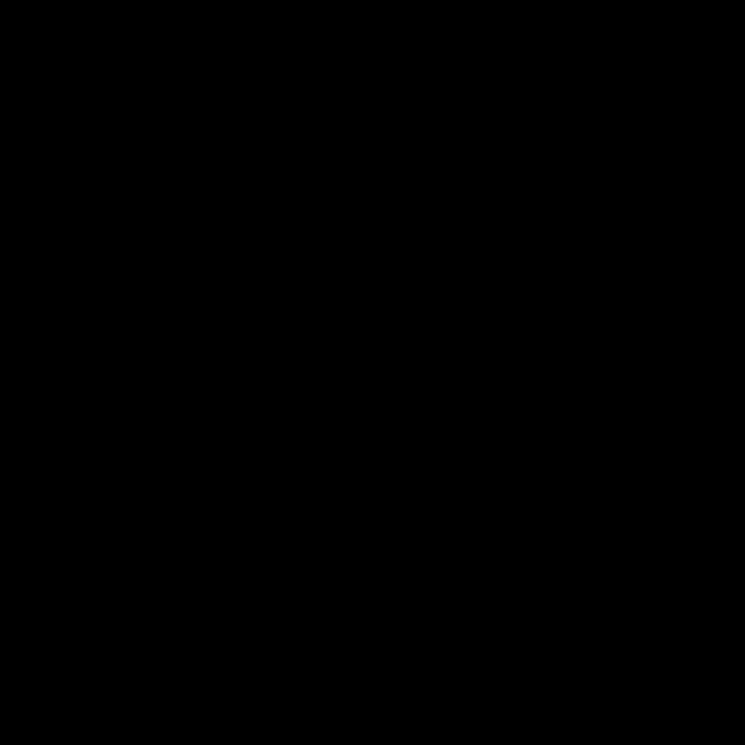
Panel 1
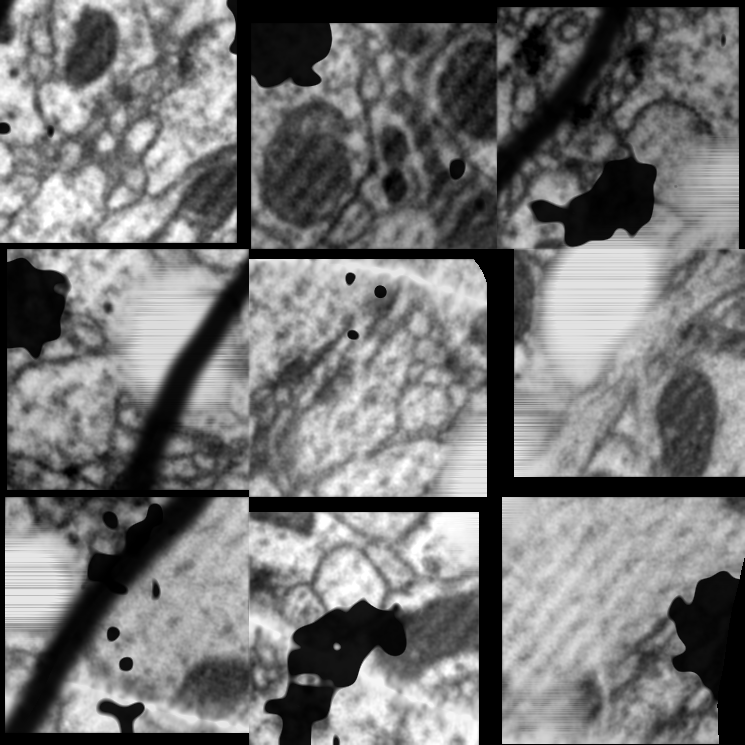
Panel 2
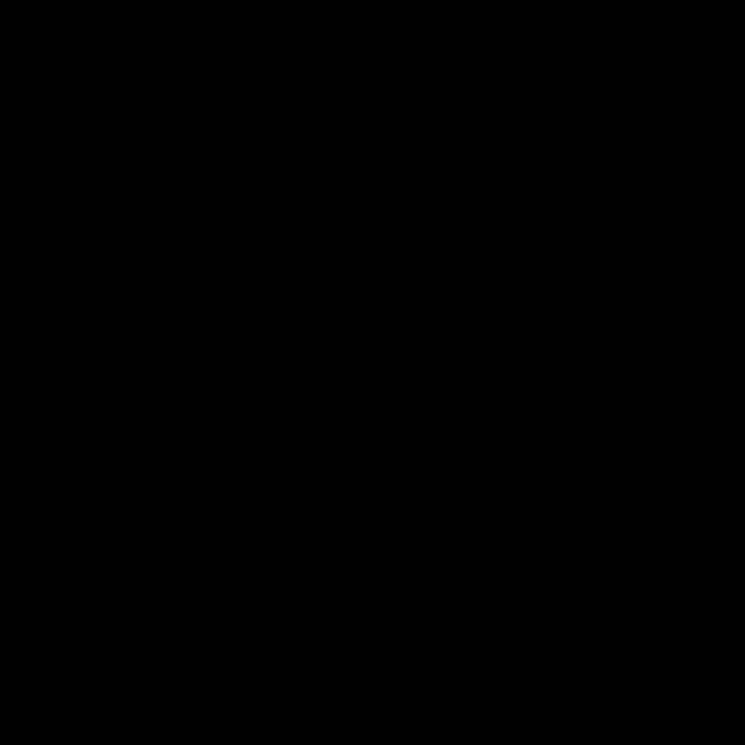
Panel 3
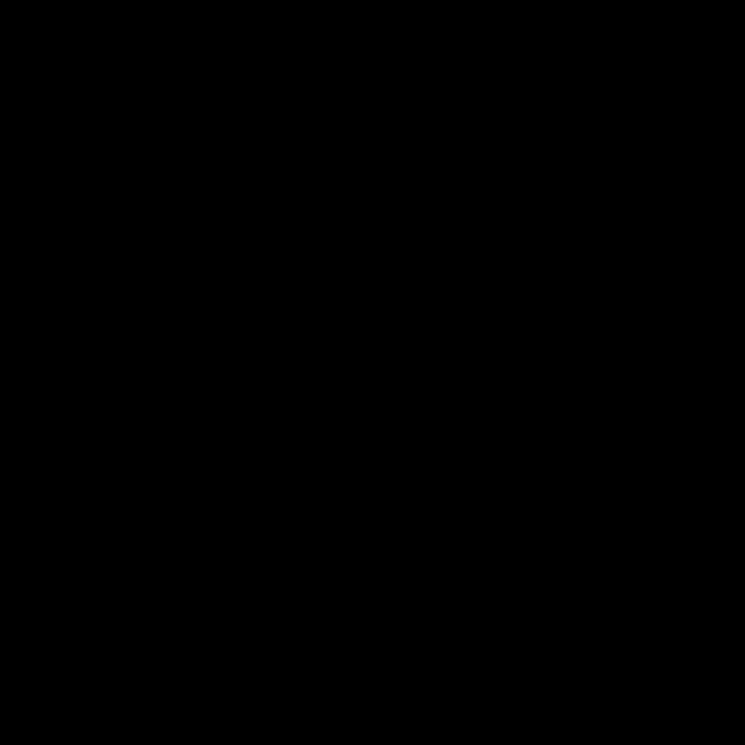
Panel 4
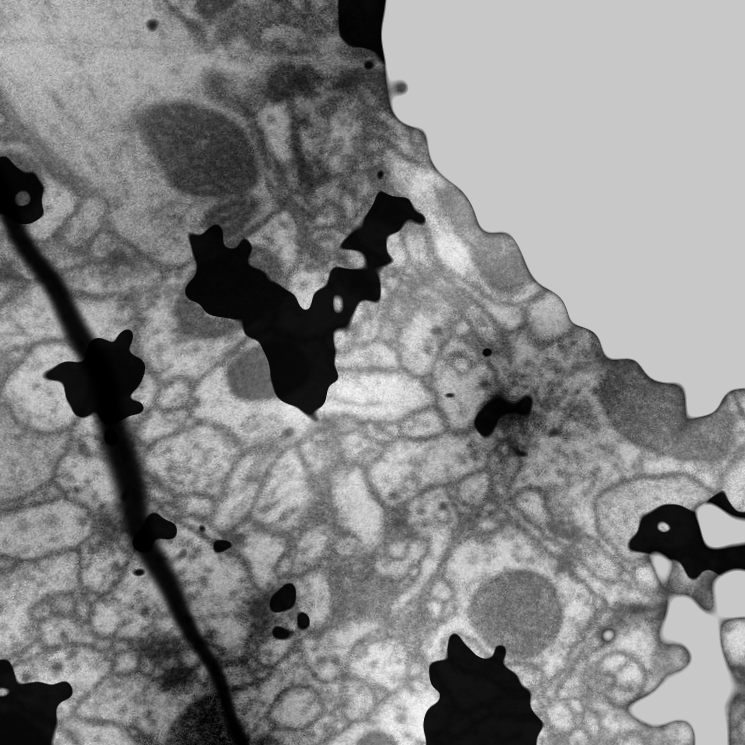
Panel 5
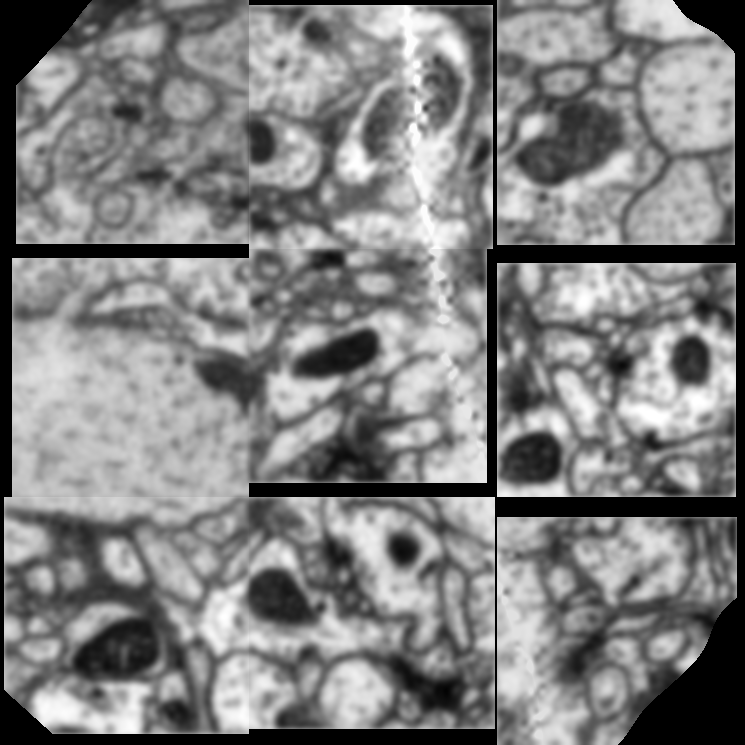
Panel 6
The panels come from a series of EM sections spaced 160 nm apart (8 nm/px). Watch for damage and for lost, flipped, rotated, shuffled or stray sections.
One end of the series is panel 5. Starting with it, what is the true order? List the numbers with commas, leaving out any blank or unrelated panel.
5, 2, 6

